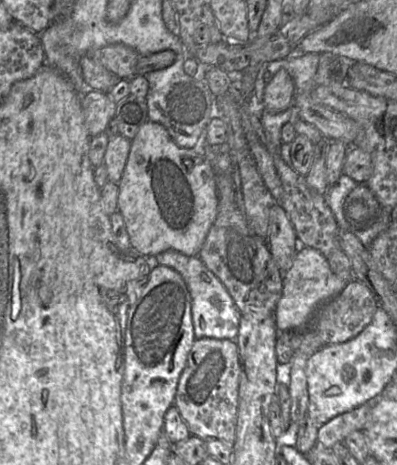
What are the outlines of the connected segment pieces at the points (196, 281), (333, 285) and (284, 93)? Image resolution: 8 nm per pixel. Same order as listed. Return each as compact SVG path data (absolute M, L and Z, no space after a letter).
M167 250L156 255L155 258L148 259L156 260L159 265L173 268L183 277L191 295L192 318L196 338L236 340L241 313L223 283L198 256L188 256L175 250Z
M300 247L291 268L283 273L283 293L275 311L279 332L304 329L318 307L338 295L348 283L332 272L327 258L318 250Z
M279 69L266 84L262 106L271 112L280 112L291 106L294 98L295 83L289 72Z

